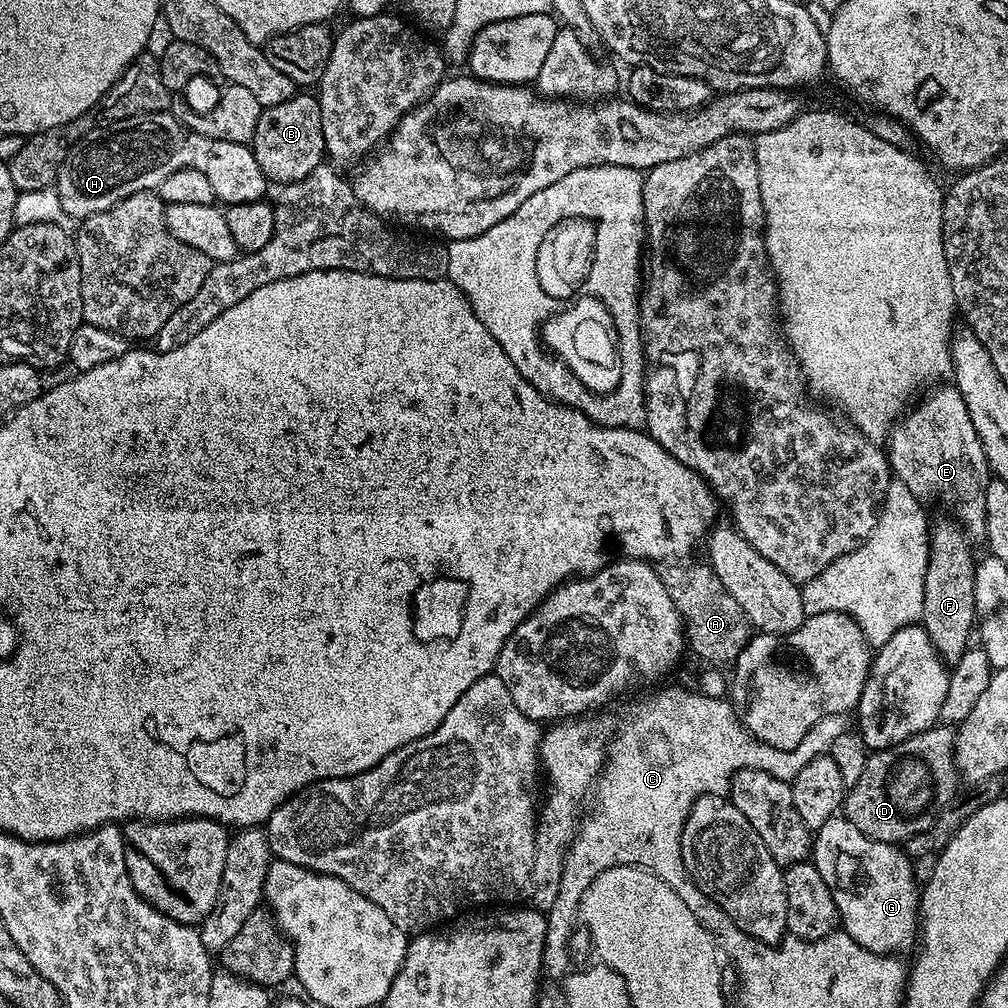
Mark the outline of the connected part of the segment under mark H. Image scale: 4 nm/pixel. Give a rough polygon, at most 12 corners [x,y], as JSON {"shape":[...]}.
{"shape":[[147,112],[75,145],[54,187],[73,221],[193,168],[221,205],[265,199],[249,145]]}

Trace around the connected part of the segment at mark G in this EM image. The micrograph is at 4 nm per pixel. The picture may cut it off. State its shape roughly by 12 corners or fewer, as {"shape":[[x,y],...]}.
{"shape":[[837,814],[810,860],[842,931],[887,956],[917,943],[903,847]]}

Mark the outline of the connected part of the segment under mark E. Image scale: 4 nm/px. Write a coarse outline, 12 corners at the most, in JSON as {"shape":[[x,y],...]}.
{"shape":[[955,386],[893,423],[888,467],[986,534],[990,469]]}

